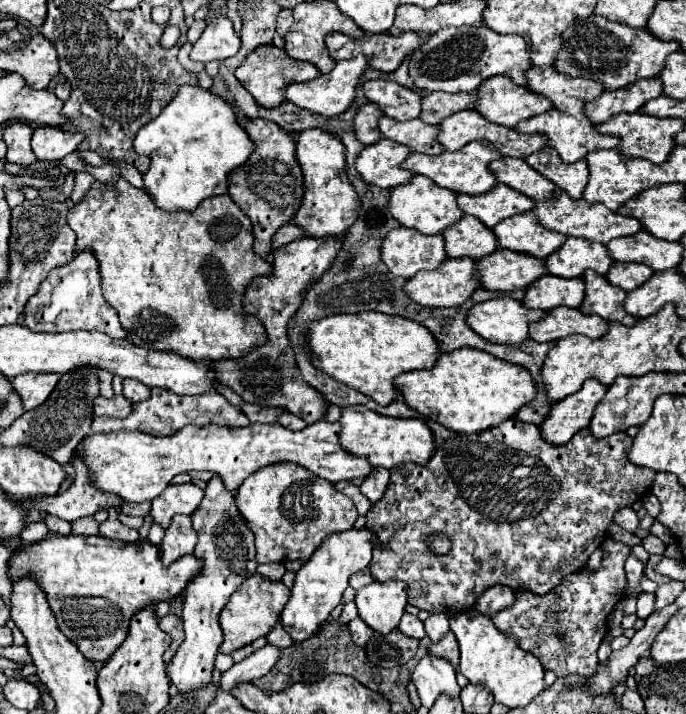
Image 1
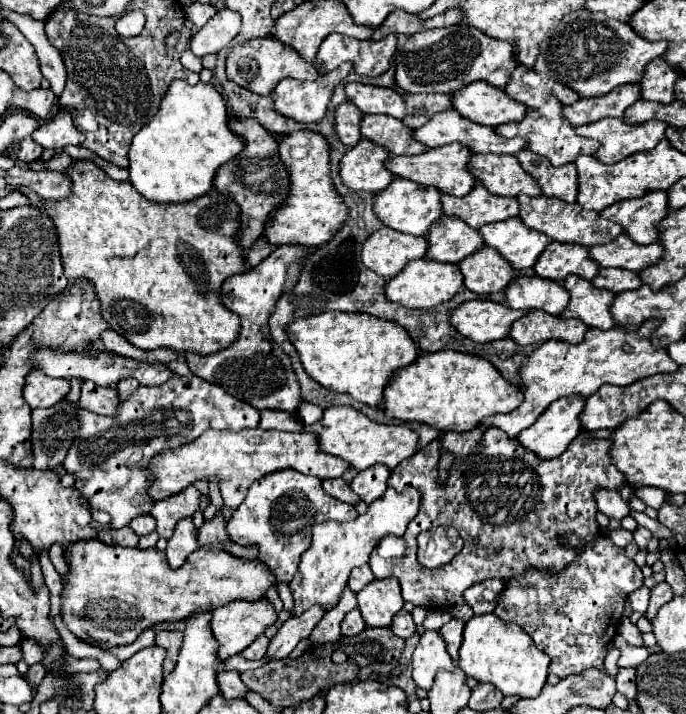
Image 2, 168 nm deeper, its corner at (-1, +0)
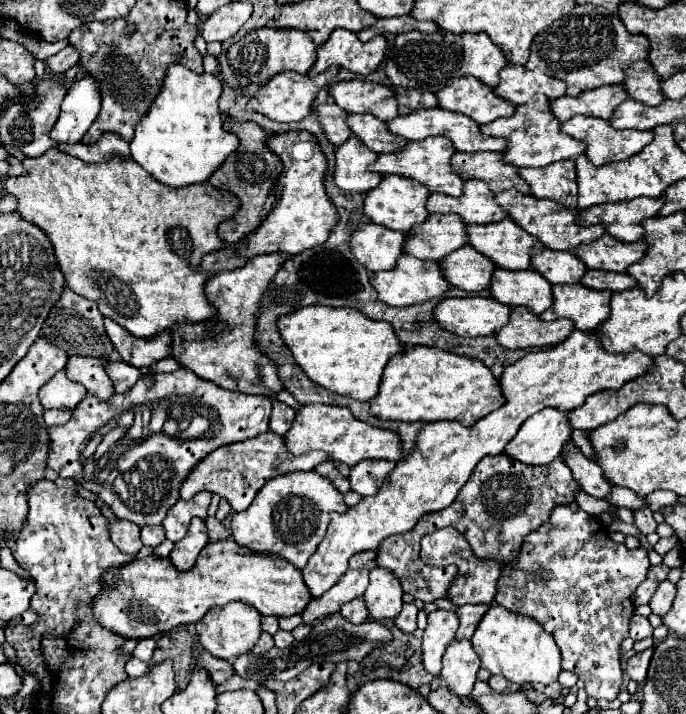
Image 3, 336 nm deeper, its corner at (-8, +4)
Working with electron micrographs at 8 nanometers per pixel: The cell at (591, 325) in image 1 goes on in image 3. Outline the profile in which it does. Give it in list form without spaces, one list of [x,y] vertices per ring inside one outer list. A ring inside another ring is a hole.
[[[511,308],[509,322],[497,330],[497,342],[509,350],[527,350],[541,346],[557,346],[573,332],[573,324],[569,320],[553,320],[543,322],[537,314],[525,308]]]

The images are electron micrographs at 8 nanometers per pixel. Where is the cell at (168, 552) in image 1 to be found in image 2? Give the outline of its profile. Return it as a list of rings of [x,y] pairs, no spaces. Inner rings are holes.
[[[184,518],[176,524],[172,538],[166,546],[166,558],[172,568],[180,568],[184,560],[198,548],[196,542],[196,528],[192,524],[192,518]]]

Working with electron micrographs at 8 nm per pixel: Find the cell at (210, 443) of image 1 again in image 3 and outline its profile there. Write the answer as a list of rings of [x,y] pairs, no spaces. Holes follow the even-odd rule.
[[[265,432],[253,440],[245,440],[241,444],[227,444],[225,448],[217,448],[217,452],[211,452],[197,468],[193,470],[193,476],[185,480],[181,486],[181,498],[191,500],[197,492],[211,492],[225,498],[235,512],[247,510],[253,502],[255,494],[275,476],[297,472],[297,470],[313,470],[321,460],[329,460],[321,452],[307,452],[301,456],[289,454],[285,448],[283,436],[277,436],[273,432]]]

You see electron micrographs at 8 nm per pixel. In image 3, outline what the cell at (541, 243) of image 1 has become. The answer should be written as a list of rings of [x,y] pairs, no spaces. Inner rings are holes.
[[[503,218],[493,224],[465,226],[469,246],[487,256],[497,268],[525,270],[529,268],[529,248],[533,240],[527,232],[521,232],[513,220]]]

